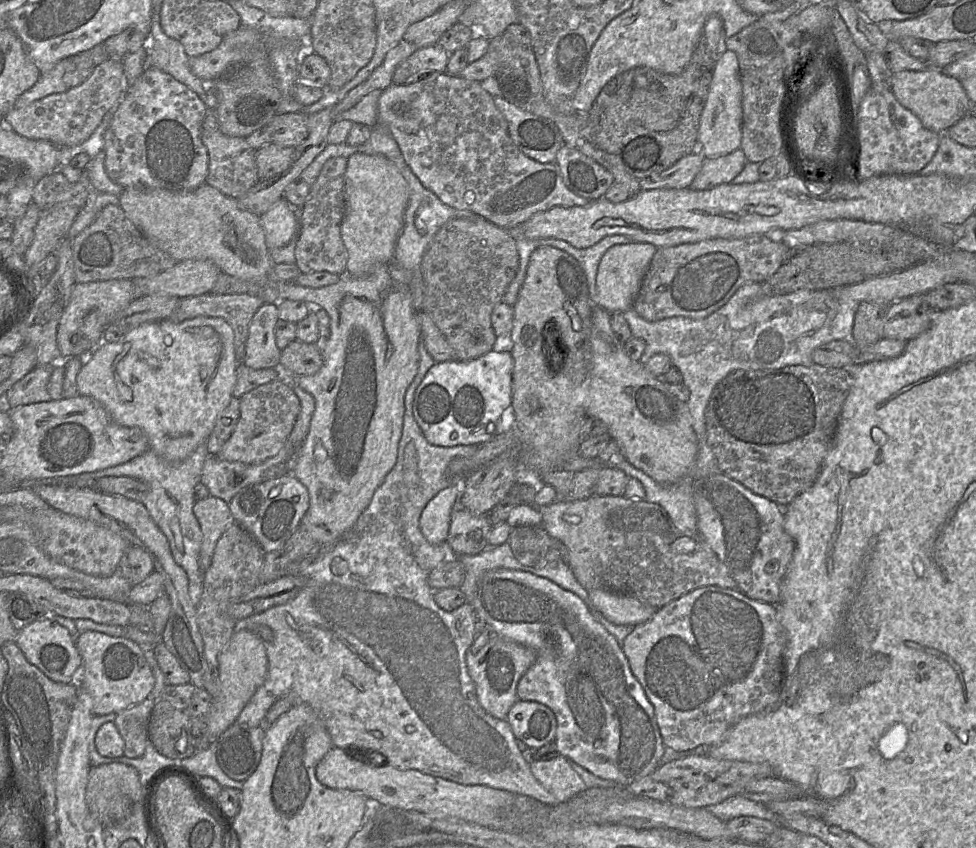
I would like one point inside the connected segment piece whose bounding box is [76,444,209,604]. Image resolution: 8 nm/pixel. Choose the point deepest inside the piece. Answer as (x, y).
(170, 499)

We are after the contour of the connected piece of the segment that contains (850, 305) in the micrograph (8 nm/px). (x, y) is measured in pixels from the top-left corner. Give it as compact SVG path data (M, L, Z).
M749 282L741 285L723 306L702 319L678 316L650 321L639 316L632 307L625 310L623 315L632 336L644 340L651 356L658 353L669 356L690 391L686 402L698 438L696 460L685 478L668 485L658 483L621 454L612 455L608 461L600 461L579 456L577 447L561 459L558 469L573 473L589 468L620 469L641 482L645 489L644 499L660 505L678 530L697 531L692 482L700 477L722 474L705 434L705 409L715 386L729 373L739 369L778 369L814 364L812 353L817 347L831 341L850 340L857 308L856 302L840 302L831 289L801 289L789 294L761 297L761 283Z

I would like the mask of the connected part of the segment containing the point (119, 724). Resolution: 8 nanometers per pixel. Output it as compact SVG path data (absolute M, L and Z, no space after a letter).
M145 699L117 713L114 723L124 741L124 756L138 758L149 742L148 722L155 701Z

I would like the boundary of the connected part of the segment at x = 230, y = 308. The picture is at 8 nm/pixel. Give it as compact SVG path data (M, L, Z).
M210 292L182 298L168 319L179 323L198 316L223 318L233 329L236 359L242 365L250 322L263 304L264 301L257 294Z

